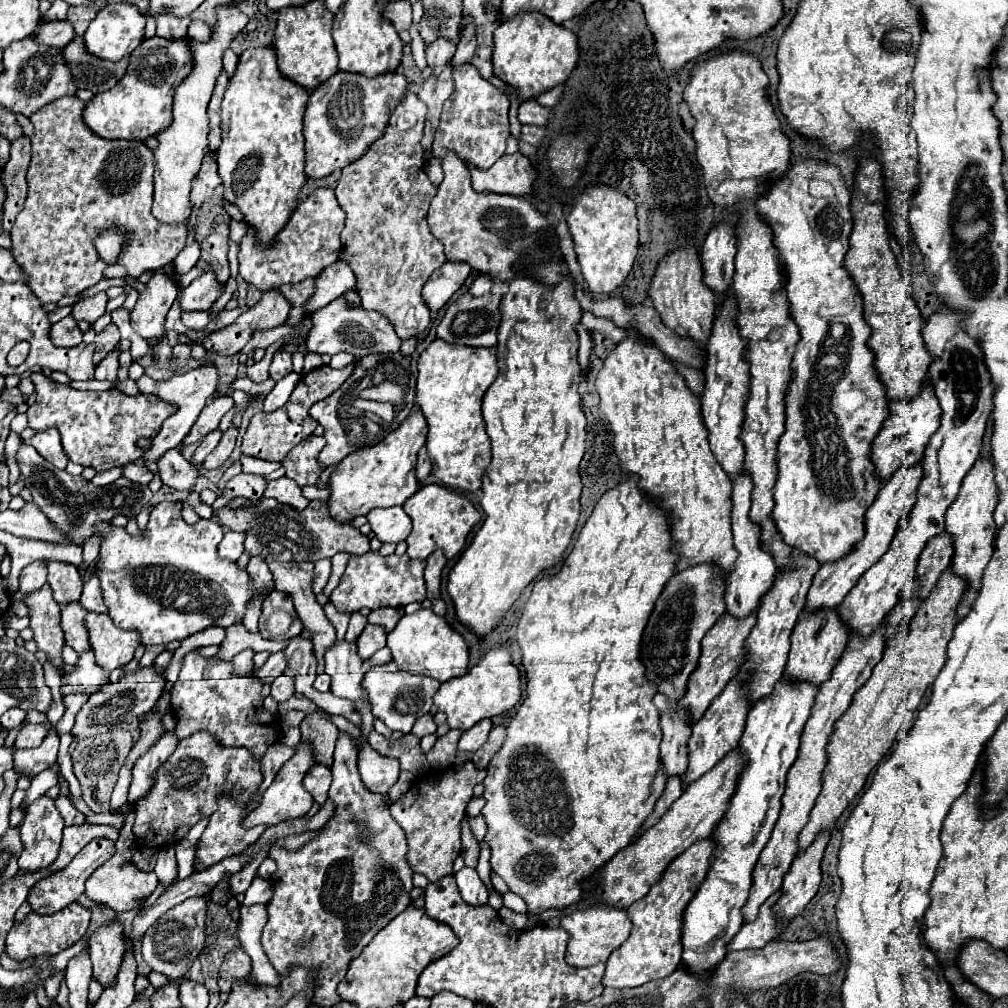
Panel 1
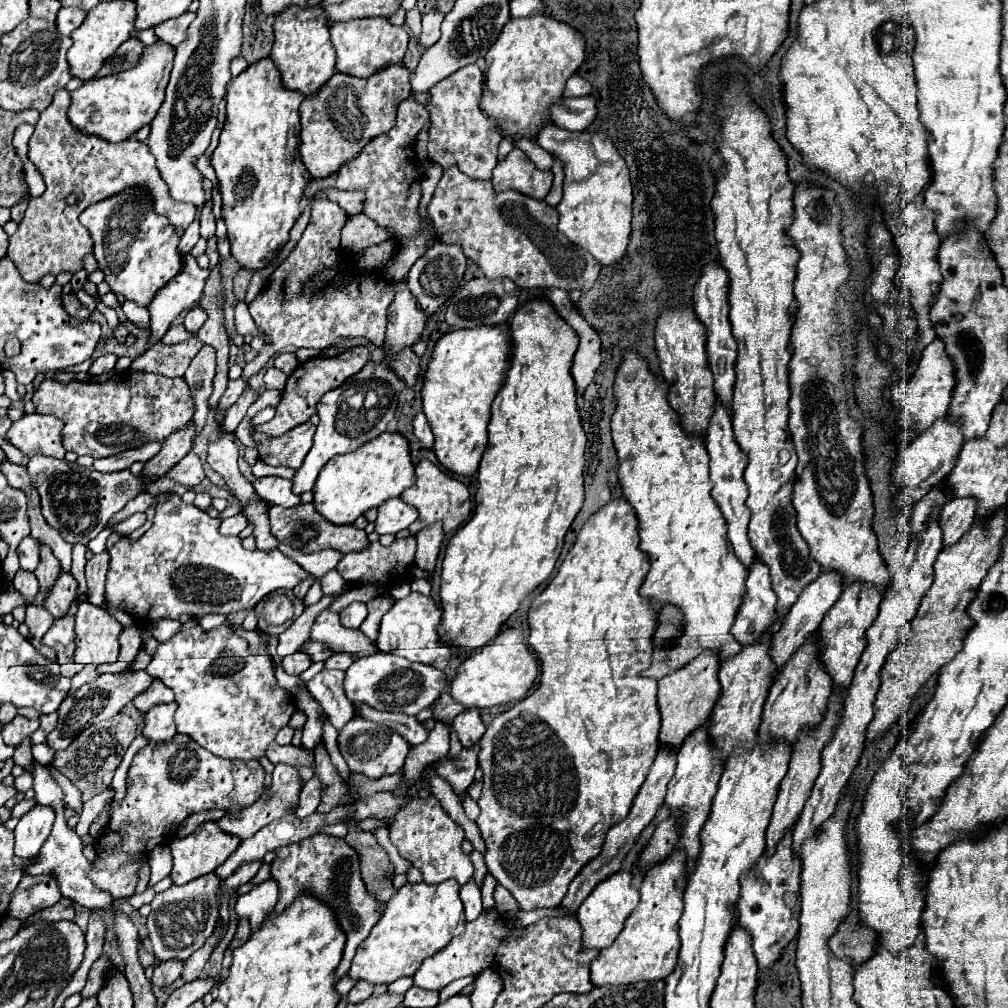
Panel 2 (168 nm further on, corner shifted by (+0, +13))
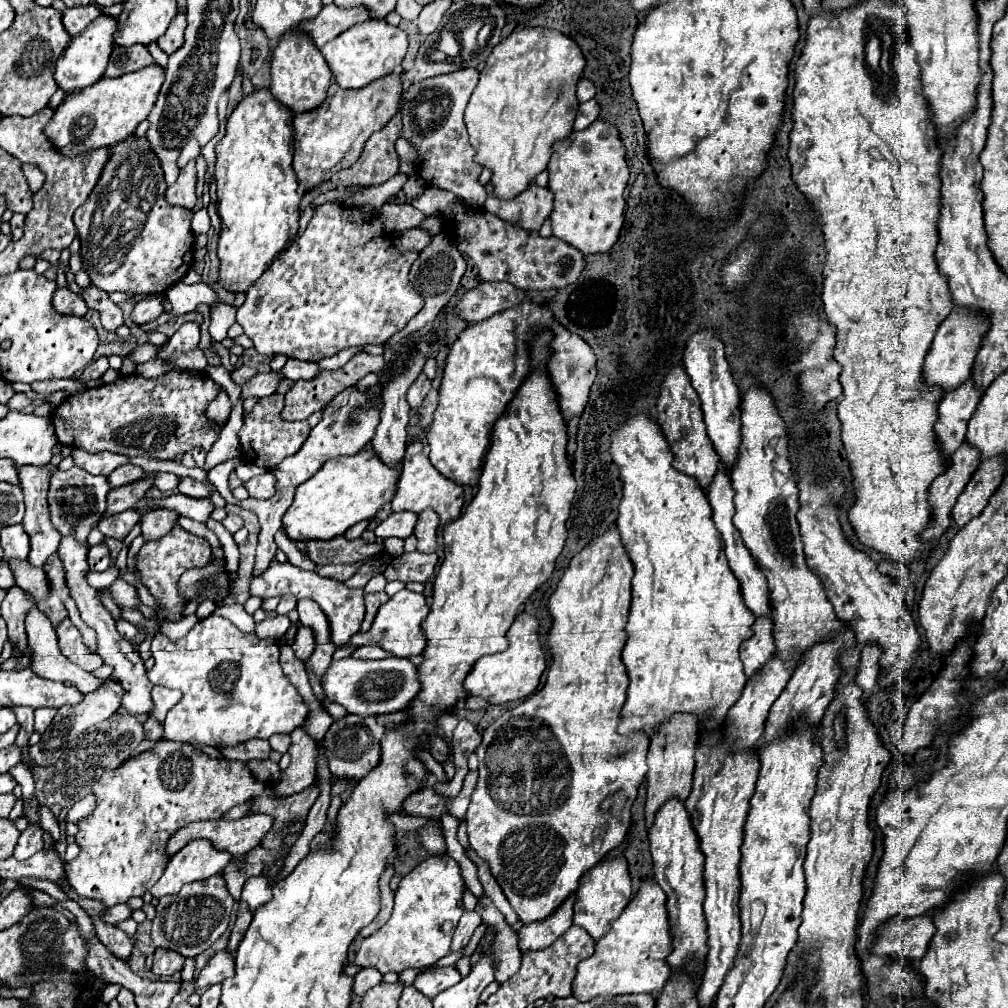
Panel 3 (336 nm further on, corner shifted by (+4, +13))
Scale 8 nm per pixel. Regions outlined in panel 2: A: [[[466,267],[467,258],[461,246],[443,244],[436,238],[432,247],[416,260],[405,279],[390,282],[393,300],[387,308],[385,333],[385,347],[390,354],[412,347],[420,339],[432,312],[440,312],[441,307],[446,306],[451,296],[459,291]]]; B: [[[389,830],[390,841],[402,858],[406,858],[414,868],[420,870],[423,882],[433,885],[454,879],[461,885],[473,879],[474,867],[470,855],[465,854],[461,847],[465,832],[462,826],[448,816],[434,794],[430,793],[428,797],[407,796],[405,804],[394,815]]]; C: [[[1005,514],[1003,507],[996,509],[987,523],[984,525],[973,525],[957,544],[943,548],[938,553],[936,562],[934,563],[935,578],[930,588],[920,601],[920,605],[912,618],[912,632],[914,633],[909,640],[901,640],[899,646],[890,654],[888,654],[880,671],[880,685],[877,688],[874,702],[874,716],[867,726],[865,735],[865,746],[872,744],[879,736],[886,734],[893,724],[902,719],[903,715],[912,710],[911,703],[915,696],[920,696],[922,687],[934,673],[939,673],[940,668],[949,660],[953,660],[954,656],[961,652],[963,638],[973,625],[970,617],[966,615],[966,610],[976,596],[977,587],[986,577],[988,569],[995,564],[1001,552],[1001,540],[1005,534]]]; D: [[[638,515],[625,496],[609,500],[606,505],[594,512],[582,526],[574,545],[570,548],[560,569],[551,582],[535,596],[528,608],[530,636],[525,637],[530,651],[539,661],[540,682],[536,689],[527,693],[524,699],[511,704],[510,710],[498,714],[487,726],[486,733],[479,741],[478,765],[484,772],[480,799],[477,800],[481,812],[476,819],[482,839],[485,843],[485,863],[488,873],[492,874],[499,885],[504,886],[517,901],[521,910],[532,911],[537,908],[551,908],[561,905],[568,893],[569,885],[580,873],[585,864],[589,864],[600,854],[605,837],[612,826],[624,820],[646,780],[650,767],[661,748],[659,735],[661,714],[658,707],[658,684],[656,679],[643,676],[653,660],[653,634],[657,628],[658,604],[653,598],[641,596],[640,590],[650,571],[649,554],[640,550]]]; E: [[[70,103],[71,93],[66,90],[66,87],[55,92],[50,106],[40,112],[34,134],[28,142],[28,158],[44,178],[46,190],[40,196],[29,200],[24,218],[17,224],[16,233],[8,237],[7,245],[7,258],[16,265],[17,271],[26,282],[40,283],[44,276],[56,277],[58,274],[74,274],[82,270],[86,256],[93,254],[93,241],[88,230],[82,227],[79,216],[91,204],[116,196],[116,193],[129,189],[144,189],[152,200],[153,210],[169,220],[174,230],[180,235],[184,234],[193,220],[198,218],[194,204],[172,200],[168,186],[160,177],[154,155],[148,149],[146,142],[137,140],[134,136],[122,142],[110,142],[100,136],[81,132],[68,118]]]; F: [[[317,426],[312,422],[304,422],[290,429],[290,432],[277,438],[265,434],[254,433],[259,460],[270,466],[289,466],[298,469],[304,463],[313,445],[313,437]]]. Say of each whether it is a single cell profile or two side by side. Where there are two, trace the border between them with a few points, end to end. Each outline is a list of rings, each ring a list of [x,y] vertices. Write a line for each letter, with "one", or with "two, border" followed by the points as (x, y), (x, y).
A: two, border (406, 278), (409, 291), (428, 317)
B: one
C: one
D: one
E: one
F: one

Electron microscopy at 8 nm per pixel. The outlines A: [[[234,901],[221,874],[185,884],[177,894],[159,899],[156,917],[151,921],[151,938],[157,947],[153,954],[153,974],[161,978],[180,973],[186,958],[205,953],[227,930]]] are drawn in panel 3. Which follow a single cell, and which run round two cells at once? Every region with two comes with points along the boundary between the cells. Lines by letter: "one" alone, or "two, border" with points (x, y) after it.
A: two, border (157, 948), (165, 947), (169, 950), (177, 951), (185, 958)

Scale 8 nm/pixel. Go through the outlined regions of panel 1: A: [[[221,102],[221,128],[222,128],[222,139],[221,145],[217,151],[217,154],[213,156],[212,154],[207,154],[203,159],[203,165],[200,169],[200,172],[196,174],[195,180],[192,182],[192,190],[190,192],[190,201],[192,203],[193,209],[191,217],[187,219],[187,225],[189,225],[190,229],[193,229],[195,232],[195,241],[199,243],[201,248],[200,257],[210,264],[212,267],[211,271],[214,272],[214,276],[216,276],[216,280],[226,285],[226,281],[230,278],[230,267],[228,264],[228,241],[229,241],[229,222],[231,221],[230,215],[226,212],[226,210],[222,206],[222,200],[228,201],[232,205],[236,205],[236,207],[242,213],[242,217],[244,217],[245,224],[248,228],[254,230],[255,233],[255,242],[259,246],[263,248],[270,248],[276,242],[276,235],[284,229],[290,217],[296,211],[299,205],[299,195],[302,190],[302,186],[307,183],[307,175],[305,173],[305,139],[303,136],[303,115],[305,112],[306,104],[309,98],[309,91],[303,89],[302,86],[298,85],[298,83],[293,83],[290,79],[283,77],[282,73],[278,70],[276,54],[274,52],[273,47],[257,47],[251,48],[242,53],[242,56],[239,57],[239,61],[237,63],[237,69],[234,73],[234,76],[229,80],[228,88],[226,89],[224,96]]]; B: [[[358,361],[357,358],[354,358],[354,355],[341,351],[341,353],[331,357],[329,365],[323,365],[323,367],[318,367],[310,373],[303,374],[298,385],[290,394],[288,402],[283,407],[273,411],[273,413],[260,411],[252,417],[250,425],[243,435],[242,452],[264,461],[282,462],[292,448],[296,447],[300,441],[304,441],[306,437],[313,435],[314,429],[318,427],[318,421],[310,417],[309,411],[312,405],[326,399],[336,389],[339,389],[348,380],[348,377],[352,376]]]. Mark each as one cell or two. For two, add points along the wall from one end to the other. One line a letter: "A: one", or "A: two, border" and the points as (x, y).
A: two, border (215, 156), (214, 159), (217, 165), (217, 174), (221, 180), (223, 198)
B: two, border (355, 359), (341, 368), (333, 368), (327, 365)

